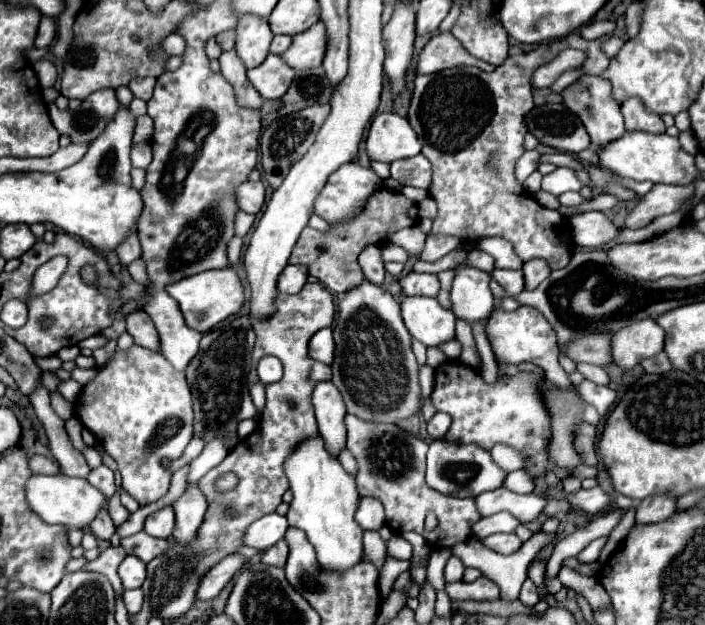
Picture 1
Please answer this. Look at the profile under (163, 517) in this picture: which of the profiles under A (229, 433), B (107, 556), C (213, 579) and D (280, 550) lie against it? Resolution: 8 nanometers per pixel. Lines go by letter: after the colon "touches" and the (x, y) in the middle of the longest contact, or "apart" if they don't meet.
A: apart
B: apart
C: apart
D: apart

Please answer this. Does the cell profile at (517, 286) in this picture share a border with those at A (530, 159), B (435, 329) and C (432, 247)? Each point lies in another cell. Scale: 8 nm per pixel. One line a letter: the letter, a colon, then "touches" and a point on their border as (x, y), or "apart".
A: apart
B: apart
C: apart

